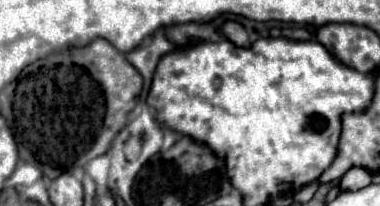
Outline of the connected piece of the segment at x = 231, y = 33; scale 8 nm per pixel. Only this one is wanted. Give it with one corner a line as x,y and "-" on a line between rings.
226,21
226,23
222,25
222,33
226,35
226,39
230,39
230,41
232,41
234,45
238,45
238,47
248,47
248,45
250,45
244,27
242,27
240,23
236,23
236,21

